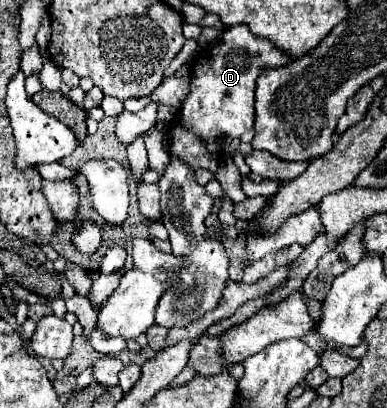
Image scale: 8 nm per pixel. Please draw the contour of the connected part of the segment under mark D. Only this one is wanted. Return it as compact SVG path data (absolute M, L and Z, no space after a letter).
M235 25L235 27L227 27L223 31L223 39L219 43L215 43L209 51L205 51L197 63L193 65L193 77L191 77L191 91L187 95L187 99L181 105L179 111L179 123L183 125L185 131L169 131L167 133L167 141L169 141L169 153L181 157L185 163L189 163L193 169L197 167L205 167L211 169L215 173L217 169L217 151L215 146L218 144L218 136L221 133L227 135L243 135L245 131L253 129L255 123L255 81L257 77L265 71L265 69L275 69L281 65L289 65L293 59L287 53L281 53L281 49L277 49L273 43L265 41L263 37L257 37L249 31L247 25Z

